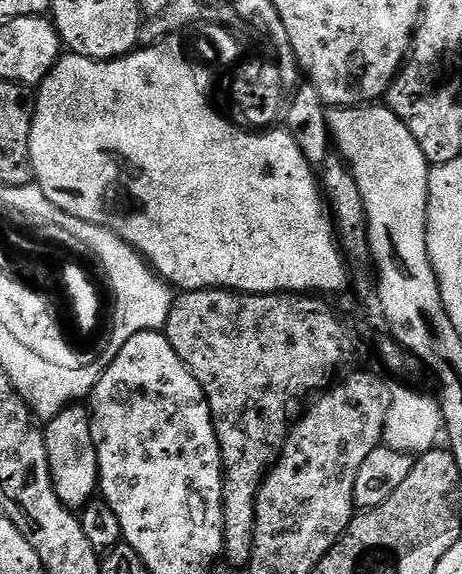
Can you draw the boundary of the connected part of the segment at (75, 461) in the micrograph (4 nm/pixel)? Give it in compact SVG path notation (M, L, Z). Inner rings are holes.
M71 406L47 421L43 429L46 450L48 451L48 465L50 478L61 503L69 510L80 510L97 495L100 482L96 447L92 441L92 421L90 412L84 406Z

